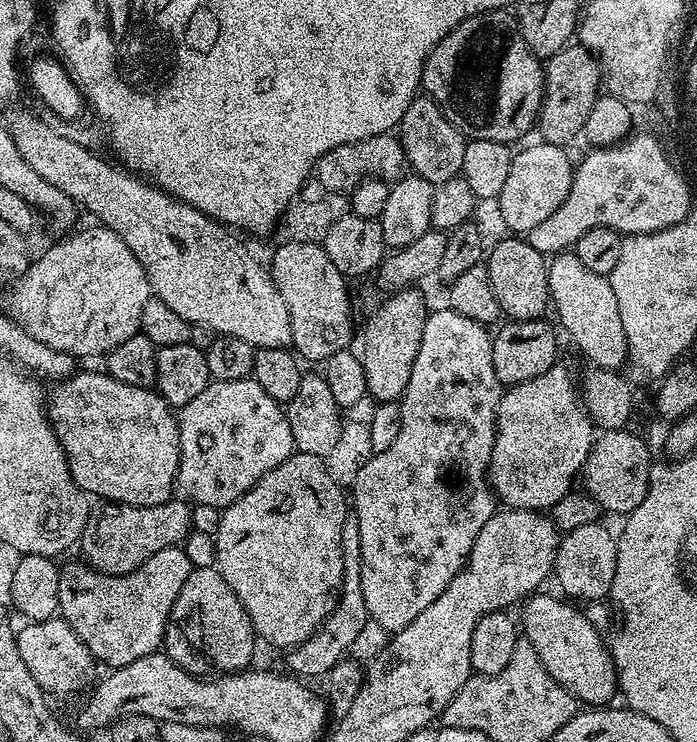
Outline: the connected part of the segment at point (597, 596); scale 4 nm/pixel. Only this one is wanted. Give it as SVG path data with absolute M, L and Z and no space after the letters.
M597 522L590 526L578 526L578 530L563 533L560 544L556 547L554 580L560 583L559 591L573 601L600 600L603 596L605 599L611 593L616 569L617 537L602 525L603 523Z

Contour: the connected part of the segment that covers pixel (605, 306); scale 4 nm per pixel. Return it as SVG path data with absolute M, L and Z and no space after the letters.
M575 251L557 252L548 260L548 277L550 278L550 304L556 308L556 316L560 319L559 327L580 347L580 352L589 360L589 365L597 368L623 369L630 356L628 335L622 326L622 314L618 314L618 298L614 298L614 286L609 277L594 274L576 257Z

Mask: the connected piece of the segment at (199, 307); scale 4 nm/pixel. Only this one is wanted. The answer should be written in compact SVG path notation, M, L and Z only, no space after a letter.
M20 112L17 116L7 117L6 123L10 130L10 134L14 138L14 146L18 146L22 158L26 158L26 162L41 176L41 178L46 178L46 182L50 182L50 186L58 186L58 190L62 190L62 194L70 194L70 198L76 205L83 209L83 211L85 208L90 215L97 216L97 218L100 219L97 221L99 221L103 227L114 230L114 234L118 234L122 238L122 242L126 242L126 246L130 246L134 258L138 258L138 262L142 262L142 270L146 270L146 278L148 279L148 287L151 295L158 297L162 302L166 302L166 306L170 306L170 310L174 310L174 314L186 318L188 324L206 322L206 326L214 326L214 330L217 334L242 338L242 342L250 342L255 349L288 348L289 345L291 345L292 331L290 330L290 314L286 310L286 302L282 302L282 294L278 294L278 286L274 286L272 273L265 265L263 268L263 266L256 261L255 254L239 240L241 237L237 235L235 231L229 230L223 224L217 224L216 221L211 220L204 212L200 212L197 208L189 204L183 204L183 202L176 199L175 196L169 196L168 193L156 187L155 184L139 178L131 171L121 170L115 163L112 163L113 165L107 164L102 157L95 156L95 154L87 148L85 145L86 143L79 140L59 137L58 133L50 130L37 114L33 114L32 112L31 114L28 112Z

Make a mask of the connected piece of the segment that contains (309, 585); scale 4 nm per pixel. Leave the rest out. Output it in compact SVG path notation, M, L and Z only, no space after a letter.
M293 451L292 455L287 456L278 467L267 472L249 492L242 494L242 498L238 498L221 511L220 525L215 535L216 567L220 569L222 578L226 578L230 590L234 590L234 594L238 594L242 606L246 606L246 614L250 614L250 622L254 626L257 637L263 643L265 640L266 643L273 644L274 647L281 648L281 650L295 648L297 644L306 642L306 638L310 638L320 629L325 618L331 614L336 603L340 601L340 587L344 584L342 526L344 525L344 517L346 515L346 492L345 489L343 492L336 485L335 478L328 473L328 468L324 464L327 463L321 457Z

